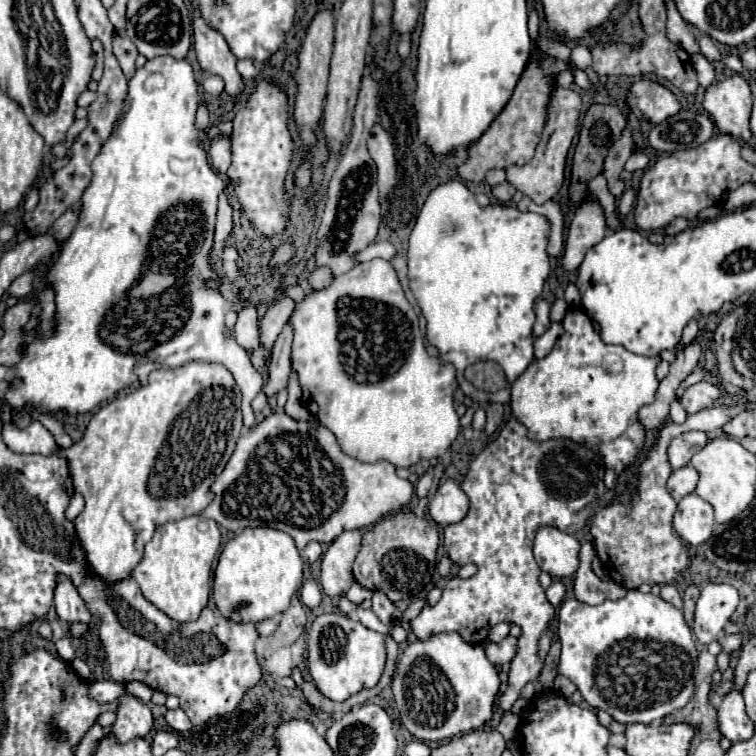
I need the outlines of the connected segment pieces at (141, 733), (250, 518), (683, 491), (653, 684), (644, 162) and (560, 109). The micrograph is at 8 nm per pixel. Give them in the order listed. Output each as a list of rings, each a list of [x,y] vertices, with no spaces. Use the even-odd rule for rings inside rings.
[[[121,693],[117,699],[117,721],[111,725],[109,735],[117,743],[127,743],[135,737],[145,737],[153,727],[153,715],[147,703],[137,701],[129,693]]]
[[[269,415],[265,417],[263,421],[259,421],[255,427],[251,427],[251,431],[247,431],[245,435],[239,437],[237,441],[237,447],[227,463],[227,467],[223,469],[223,473],[217,477],[217,481],[211,485],[211,493],[213,493],[213,501],[207,505],[207,509],[201,511],[201,517],[207,517],[207,519],[213,519],[217,521],[221,527],[229,529],[229,531],[243,531],[245,527],[273,527],[273,529],[279,529],[279,531],[285,531],[293,537],[295,545],[299,551],[303,551],[303,547],[309,543],[309,541],[319,541],[319,543],[333,543],[343,531],[355,531],[355,529],[367,529],[371,525],[375,525],[377,521],[385,519],[387,515],[391,513],[397,513],[401,509],[405,509],[411,499],[413,499],[413,493],[415,493],[415,485],[409,481],[409,479],[401,479],[395,471],[395,467],[387,461],[377,461],[377,463],[363,463],[363,461],[355,461],[353,457],[345,455],[341,451],[341,447],[337,445],[337,439],[335,435],[323,427],[321,423],[315,423],[315,421],[297,421],[297,419],[291,419],[289,415]]]
[[[691,465],[681,467],[681,469],[675,469],[671,473],[671,477],[667,481],[667,489],[675,497],[675,501],[679,501],[681,497],[685,497],[685,495],[689,495],[689,493],[695,491],[697,477],[699,477],[699,473]]]
[[[639,589],[627,591],[623,599],[603,601],[601,605],[585,605],[577,599],[565,599],[559,607],[559,641],[561,659],[559,673],[569,677],[581,691],[583,699],[595,707],[607,711],[619,723],[651,723],[663,719],[669,711],[685,707],[695,693],[693,669],[697,663],[697,649],[693,633],[685,623],[683,611],[669,605],[653,593],[641,593]],[[633,639],[639,643],[617,643]]]
[[[635,151],[631,157],[629,157],[629,161],[625,163],[625,169],[627,171],[637,171],[637,169],[645,169],[649,165],[649,159],[647,159],[647,155],[643,153],[643,151]]]
[[[555,85],[551,91],[551,99],[547,105],[547,125],[543,129],[543,143],[537,149],[535,157],[525,163],[525,165],[511,165],[507,167],[507,181],[521,191],[523,195],[531,197],[535,203],[545,203],[549,201],[563,185],[565,179],[565,161],[567,161],[567,151],[571,147],[571,141],[577,133],[579,127],[579,109],[581,109],[581,97],[573,89],[565,89]]]

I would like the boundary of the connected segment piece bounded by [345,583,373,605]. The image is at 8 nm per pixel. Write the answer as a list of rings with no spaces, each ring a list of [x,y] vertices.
[[[353,583],[351,587],[349,587],[349,591],[345,593],[345,597],[349,599],[349,601],[353,601],[353,603],[361,603],[363,599],[367,599],[367,597],[373,597],[373,591],[369,591],[369,589],[365,589],[363,585],[357,585],[357,583]]]

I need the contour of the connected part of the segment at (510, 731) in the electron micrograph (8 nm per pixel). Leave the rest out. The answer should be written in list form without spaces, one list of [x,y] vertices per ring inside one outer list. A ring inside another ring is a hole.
[[[505,711],[499,725],[497,725],[497,731],[505,737],[505,739],[515,739],[517,737],[517,731],[521,727],[521,717],[511,713],[511,711]]]

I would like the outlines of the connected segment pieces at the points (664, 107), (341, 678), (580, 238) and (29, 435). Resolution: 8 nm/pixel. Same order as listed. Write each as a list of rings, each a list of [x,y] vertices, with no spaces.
[[[647,79],[635,81],[631,85],[627,103],[635,113],[635,117],[655,125],[673,117],[681,109],[677,97],[667,87]]]
[[[343,613],[319,615],[309,629],[307,645],[309,675],[331,701],[345,701],[365,687],[375,687],[385,667],[385,637]]]
[[[585,201],[579,205],[567,231],[563,267],[567,271],[575,271],[585,259],[585,253],[597,245],[597,241],[601,241],[607,231],[607,217],[599,201]]]
[[[31,421],[25,429],[17,429],[17,427],[11,427],[5,423],[3,439],[5,439],[7,447],[15,453],[49,455],[59,449],[55,439],[51,437],[51,433],[39,421]]]

